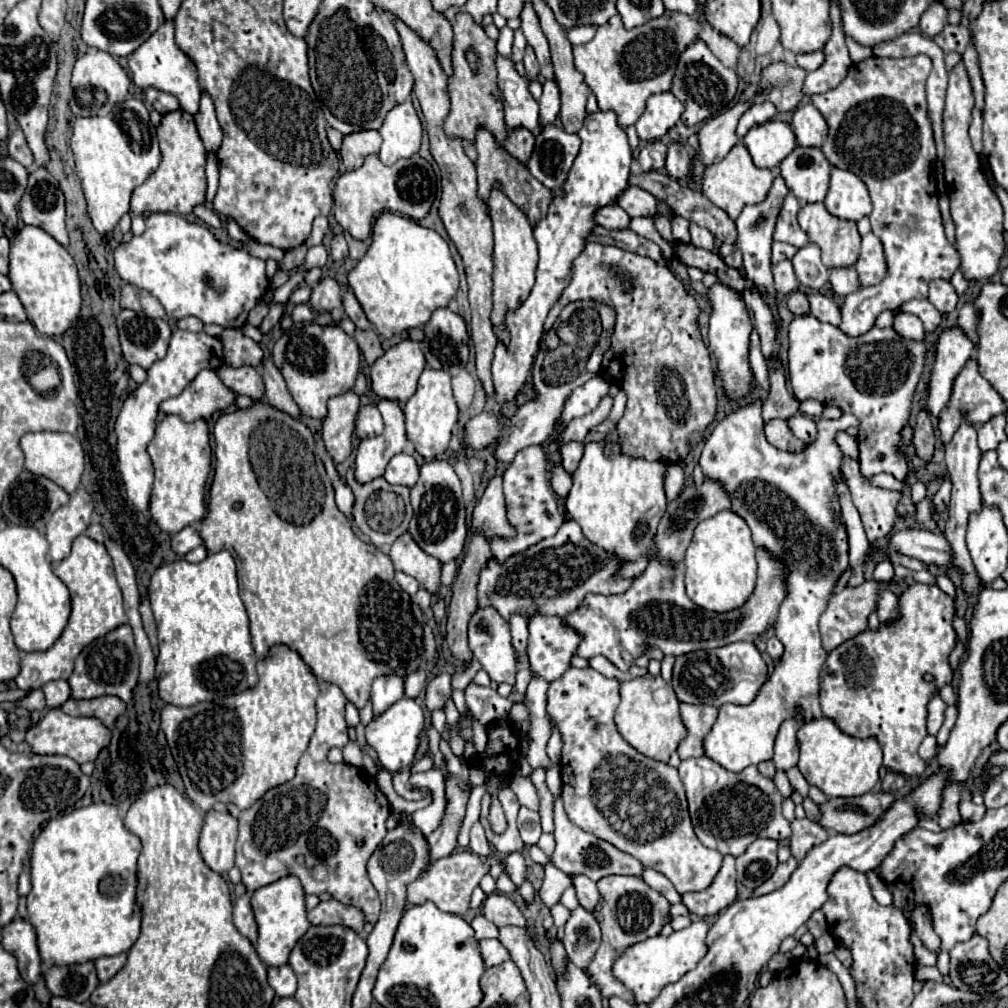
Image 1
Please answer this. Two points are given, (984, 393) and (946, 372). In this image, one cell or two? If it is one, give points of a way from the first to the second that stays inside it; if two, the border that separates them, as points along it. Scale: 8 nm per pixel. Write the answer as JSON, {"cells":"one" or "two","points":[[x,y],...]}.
{"cells":"two","points":[[936,420],[940,417],[943,409],[947,408],[951,400],[955,379],[965,368],[967,361],[974,356]]}

